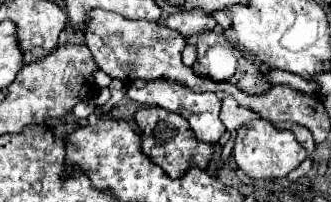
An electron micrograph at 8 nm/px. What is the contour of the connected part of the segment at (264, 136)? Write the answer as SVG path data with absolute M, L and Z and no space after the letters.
M255 119L237 131L233 157L237 167L251 179L275 179L287 177L293 169L297 169L305 159L305 149L297 143L291 131L277 131L269 121Z

